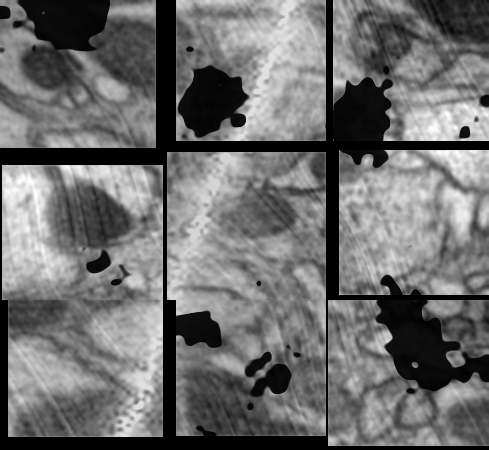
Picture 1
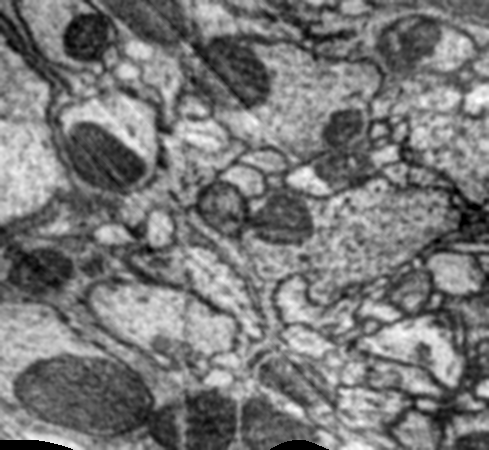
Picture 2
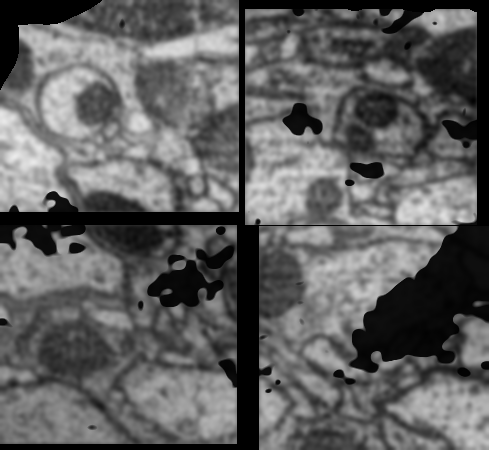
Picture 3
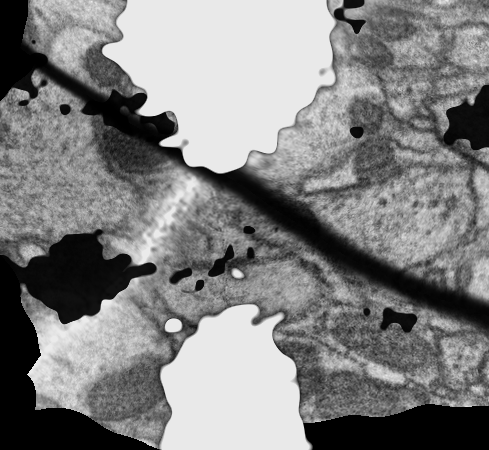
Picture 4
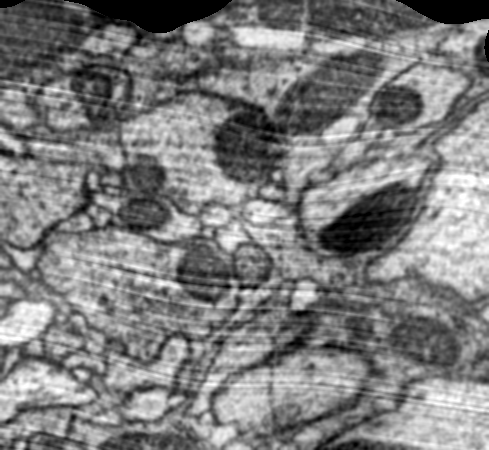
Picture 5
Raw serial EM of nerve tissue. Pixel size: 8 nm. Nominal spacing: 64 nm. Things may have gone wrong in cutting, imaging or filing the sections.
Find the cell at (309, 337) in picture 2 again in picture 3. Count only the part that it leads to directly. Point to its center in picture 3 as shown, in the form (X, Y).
(316, 384)

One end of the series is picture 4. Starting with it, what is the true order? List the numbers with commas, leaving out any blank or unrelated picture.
4, 3, 1, 5, 2

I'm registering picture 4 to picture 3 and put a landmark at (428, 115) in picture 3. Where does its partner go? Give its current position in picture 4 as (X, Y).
(450, 27)

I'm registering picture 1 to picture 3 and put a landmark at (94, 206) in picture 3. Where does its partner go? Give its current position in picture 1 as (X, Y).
(75, 205)

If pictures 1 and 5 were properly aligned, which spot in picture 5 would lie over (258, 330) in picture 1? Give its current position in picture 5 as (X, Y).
(214, 426)

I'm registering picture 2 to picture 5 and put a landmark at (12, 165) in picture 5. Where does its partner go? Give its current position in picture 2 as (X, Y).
(483, 119)

